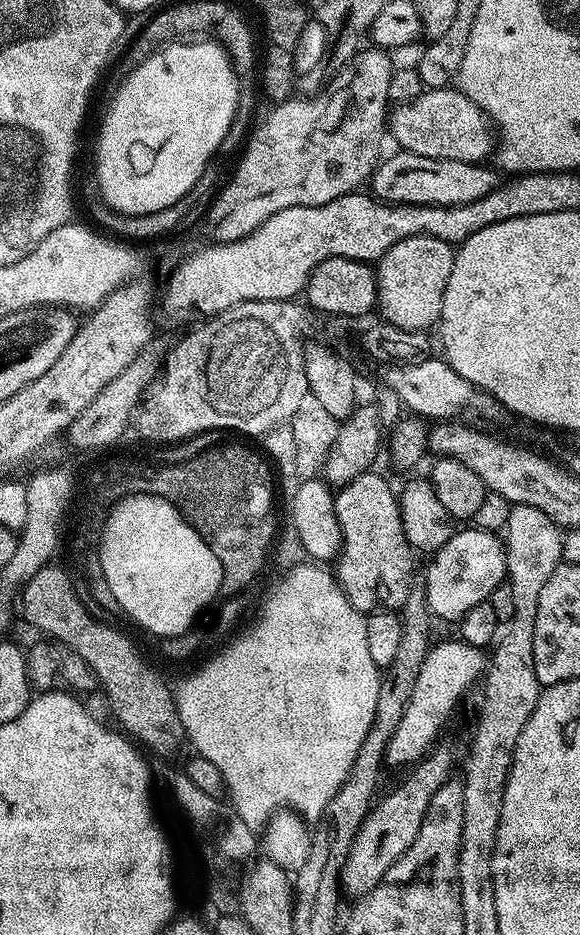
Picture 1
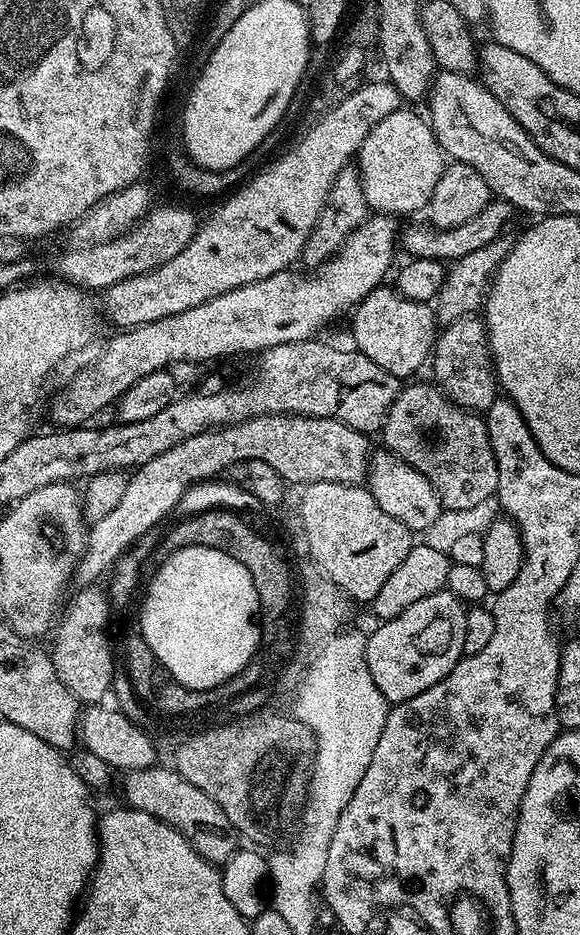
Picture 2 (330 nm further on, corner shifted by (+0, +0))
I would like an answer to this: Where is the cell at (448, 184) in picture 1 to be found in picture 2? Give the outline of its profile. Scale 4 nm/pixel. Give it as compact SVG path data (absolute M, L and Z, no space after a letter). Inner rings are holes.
M372 214L368 219L348 235L346 242L335 252L325 264L315 265L308 273L285 270L270 278L262 278L258 282L250 282L241 288L230 290L226 294L218 294L202 306L194 306L182 314L174 314L166 318L158 318L158 322L143 324L137 328L120 330L116 337L100 352L100 357L89 368L84 368L56 397L52 400L48 412L52 415L53 425L61 429L84 426L95 412L104 407L115 405L124 393L151 372L163 372L171 369L171 364L196 364L199 360L216 360L219 356L228 356L231 352L263 353L266 348L279 344L289 344L299 340L310 340L317 335L319 328L327 326L331 320L340 315L351 313L357 304L361 304L375 288L385 283L384 275L393 271L392 259L398 252L397 217L392 214Z

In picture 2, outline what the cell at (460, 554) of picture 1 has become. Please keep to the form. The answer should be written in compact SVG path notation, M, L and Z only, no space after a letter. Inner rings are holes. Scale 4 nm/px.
M435 592L430 598L422 598L422 602L414 602L410 610L402 610L398 618L375 626L364 645L370 678L374 678L374 686L390 702L409 700L414 694L422 694L422 690L430 690L430 686L442 682L464 655L466 604L453 592Z

